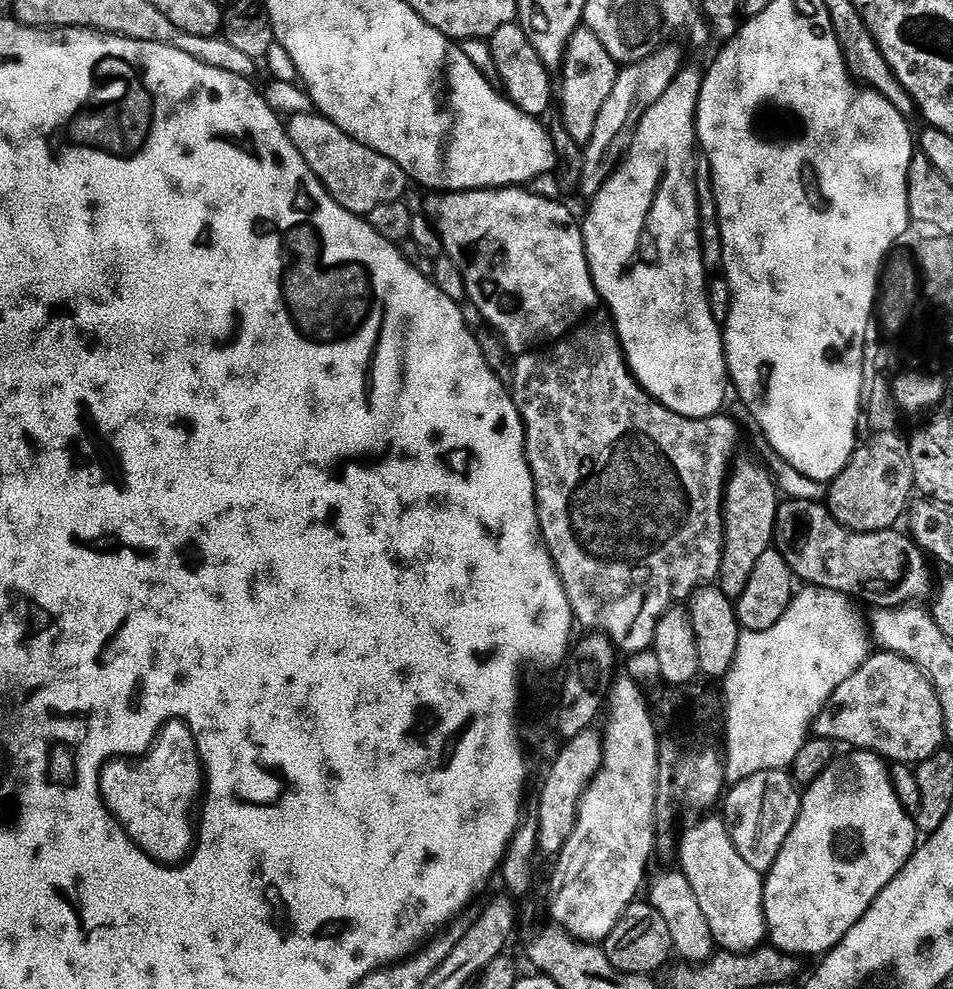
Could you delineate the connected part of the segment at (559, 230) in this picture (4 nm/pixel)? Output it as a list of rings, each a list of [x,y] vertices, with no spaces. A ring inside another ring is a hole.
[[[484,186],[429,195],[426,215],[442,238],[444,255],[462,270],[467,299],[472,300],[473,306],[480,311],[481,318],[488,323],[485,325],[507,344],[513,354],[543,349],[567,336],[598,304],[596,287],[588,269],[581,221],[572,217],[564,202],[538,198],[538,194],[527,187],[480,187]]]

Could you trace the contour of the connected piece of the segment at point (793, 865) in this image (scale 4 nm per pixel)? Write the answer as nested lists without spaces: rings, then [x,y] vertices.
[[[852,750],[847,754],[849,756],[841,755],[837,758],[813,784],[809,784],[803,789],[804,801],[800,804],[800,813],[797,816],[795,813],[788,829],[786,842],[782,846],[774,866],[766,874],[764,881],[764,917],[768,923],[767,939],[770,941],[771,947],[777,948],[779,952],[785,952],[786,955],[797,958],[805,958],[804,956],[820,958],[831,952],[843,940],[844,935],[864,917],[866,910],[870,910],[870,906],[876,901],[878,894],[882,894],[882,890],[886,890],[888,883],[903,870],[906,862],[918,847],[916,821],[904,809],[902,802],[898,802],[898,794],[894,794],[892,779],[888,776],[889,765],[874,752]]]

